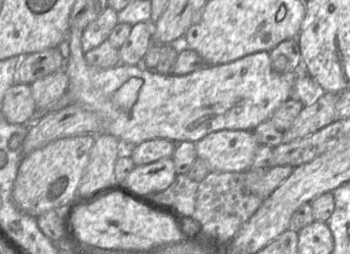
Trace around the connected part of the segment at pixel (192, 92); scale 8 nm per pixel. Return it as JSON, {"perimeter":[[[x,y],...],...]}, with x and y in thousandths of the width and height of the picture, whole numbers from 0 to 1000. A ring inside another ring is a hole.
{"perimeter":[[[197,102],[191,134],[200,220],[186,280],[197,307],[200,406],[269,437],[289,465],[289,520],[331,539],[354,579],[446,543],[497,563],[563,559],[603,520],[643,508],[723,516],[831,386],[849,303],[846,287],[783,280],[769,209],[757,201],[531,295],[460,295],[406,256],[271,268],[243,236],[234,122]]]}

